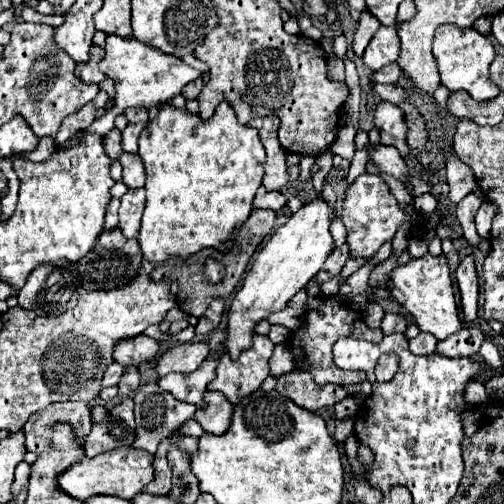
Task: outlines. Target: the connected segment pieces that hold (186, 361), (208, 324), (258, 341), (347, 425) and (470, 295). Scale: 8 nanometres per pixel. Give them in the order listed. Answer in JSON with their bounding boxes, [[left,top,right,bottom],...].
[[155,342,209,378],[195,298,225,336],[209,334,273,404],[335,418,353,444],[455,256,479,324]]

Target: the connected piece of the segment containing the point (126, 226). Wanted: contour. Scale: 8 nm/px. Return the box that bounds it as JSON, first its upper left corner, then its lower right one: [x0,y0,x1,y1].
[119,188,145,238]

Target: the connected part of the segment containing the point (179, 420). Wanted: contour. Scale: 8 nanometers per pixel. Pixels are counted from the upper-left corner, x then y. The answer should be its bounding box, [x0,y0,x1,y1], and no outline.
[133,384,197,454]

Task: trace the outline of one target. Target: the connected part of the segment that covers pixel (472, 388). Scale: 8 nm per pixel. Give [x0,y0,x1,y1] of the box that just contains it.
[463,380,489,406]

